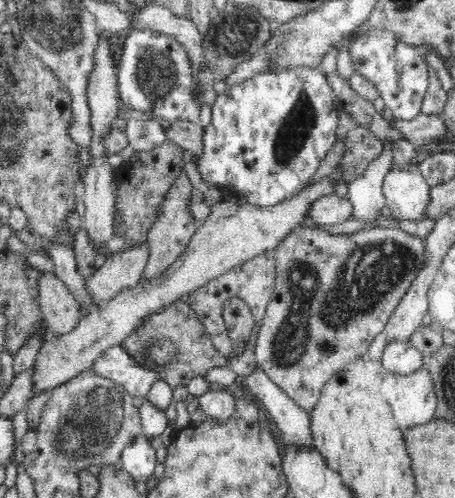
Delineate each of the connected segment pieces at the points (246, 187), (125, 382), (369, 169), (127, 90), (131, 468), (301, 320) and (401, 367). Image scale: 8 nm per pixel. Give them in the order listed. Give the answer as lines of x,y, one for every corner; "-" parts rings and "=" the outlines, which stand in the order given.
301,64
300,66
282,66
282,68
276,68
276,70
270,69
263,73
256,73
253,77
244,80
244,82
229,86
225,92
216,97
214,104
211,106
211,122
206,128
202,128
202,154
194,157
198,163
197,167
200,170
201,180
206,184
217,185
225,193
230,192
230,190
236,190
246,198
248,204
253,204
257,207
269,207
284,202
286,199
291,199
308,184
308,180
314,176
314,172
318,170
318,166
324,160
324,156
328,154
328,151
335,144
341,111
343,111
343,106
336,98
334,89
328,86
328,78
326,78
326,73
321,67
314,68
313,66
302,66
=
124,344
108,348
91,367
98,375
122,385
140,409
152,384
160,378
160,368
142,365
126,351
=
388,142
383,143
382,152
368,162
362,174
347,183
346,197
353,204
354,219
372,224
381,216
381,209
385,206
383,180
395,165
392,160
392,146
=
131,29
117,68
118,98
129,109
151,111
154,117
170,122
183,117
186,102
193,98
194,67
187,52
174,38
150,29
=
140,432
120,452
120,463
138,481
148,482
155,472
156,450
149,439
=
300,225
295,228
275,249
275,273
273,281
273,293
265,310
262,320
259,339
256,342
256,361
260,369
268,374
268,377
276,383
288,397
294,400
297,406
300,406
306,412
311,412
319,400
322,386
336,373
348,367
357,357
366,355
369,352
370,344
383,331
388,318
392,316
392,310
396,308
398,300
406,294
409,284
412,284
416,272
424,264
424,243
416,235
411,235
402,229
374,227
364,228
351,235
334,235
321,228
304,227
=
392,340
384,348
381,362
386,372
408,375
423,366
423,358
410,341

